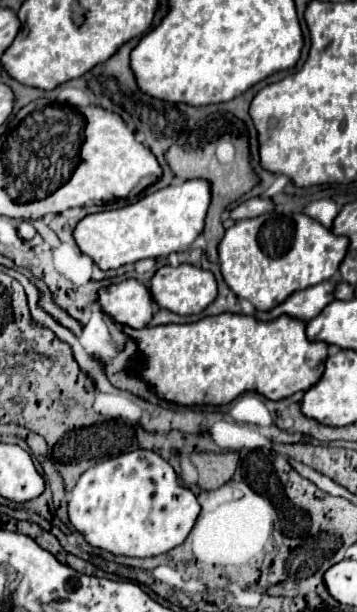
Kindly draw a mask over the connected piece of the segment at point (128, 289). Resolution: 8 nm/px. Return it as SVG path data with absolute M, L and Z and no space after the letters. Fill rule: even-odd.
M136 279L102 287L98 291L98 303L108 317L132 329L142 329L152 319L152 295L148 287Z

